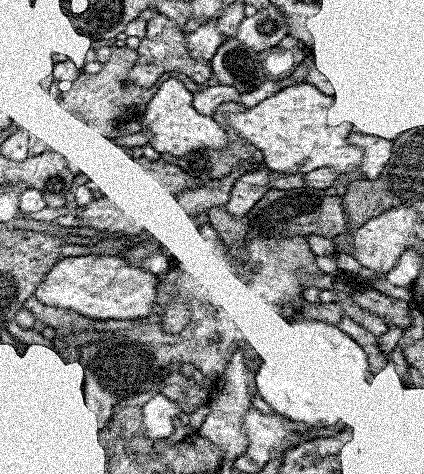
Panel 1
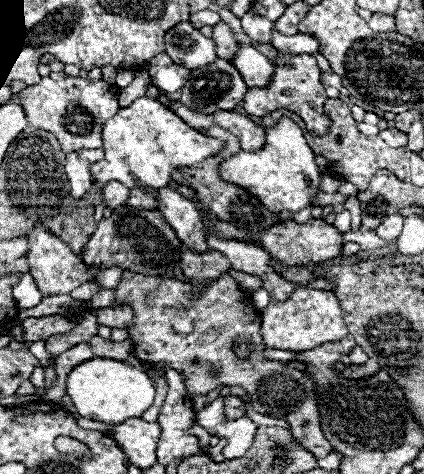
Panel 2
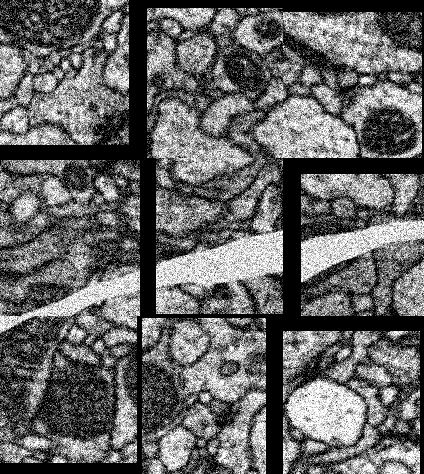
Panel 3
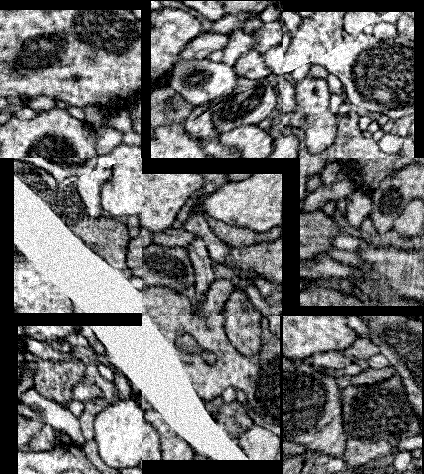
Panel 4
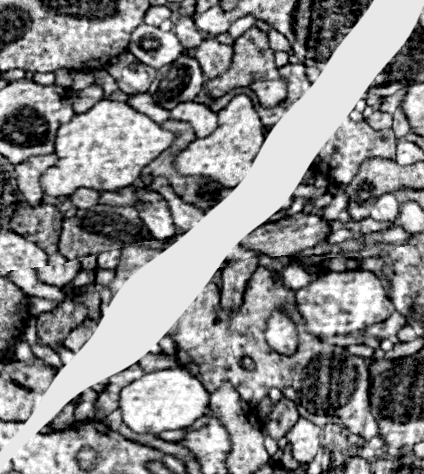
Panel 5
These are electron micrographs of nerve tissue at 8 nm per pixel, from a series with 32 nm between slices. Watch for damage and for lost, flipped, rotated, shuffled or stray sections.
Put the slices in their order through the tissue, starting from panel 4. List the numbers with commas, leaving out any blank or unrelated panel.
4, 3, 5, 1, 2

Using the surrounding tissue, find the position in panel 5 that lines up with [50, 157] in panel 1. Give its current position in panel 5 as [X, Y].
[372, 162]

